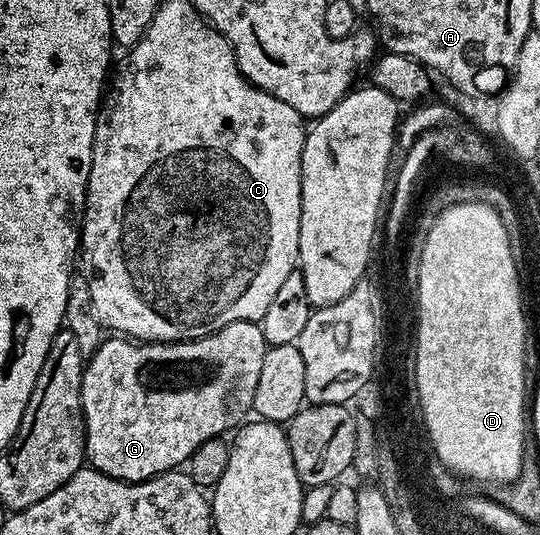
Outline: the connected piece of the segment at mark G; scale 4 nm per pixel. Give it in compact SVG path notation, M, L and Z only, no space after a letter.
M253 321L228 323L228 327L195 341L139 343L122 335L110 335L107 338L107 341L91 357L89 354L82 370L82 414L86 424L86 461L104 475L115 477L118 481L147 481L161 473L177 470L185 466L186 460L190 458L192 451L196 451L196 447L200 447L200 443L208 443L208 439L213 437L222 437L229 429L237 430L247 420L246 412L249 414L254 408L256 382L260 379L260 366L264 364L264 355L268 348L261 324Z

